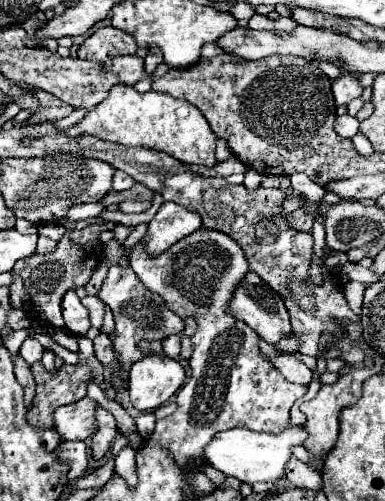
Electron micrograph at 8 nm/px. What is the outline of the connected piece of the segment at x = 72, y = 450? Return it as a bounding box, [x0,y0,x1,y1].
[57,440,87,482]

